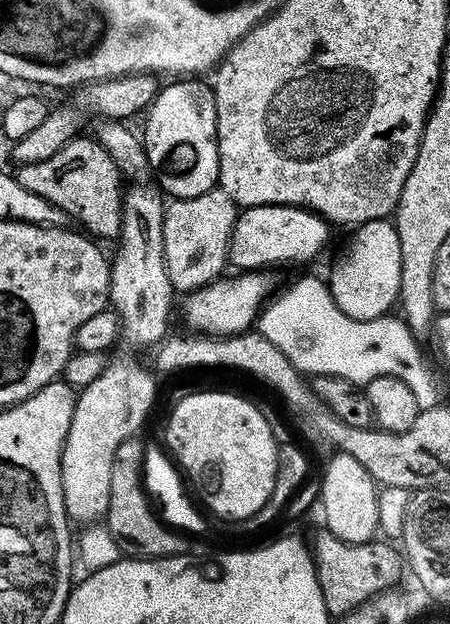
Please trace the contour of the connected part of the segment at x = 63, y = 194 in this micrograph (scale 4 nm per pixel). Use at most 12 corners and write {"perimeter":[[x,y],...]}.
{"perimeter":[[91,137],[20,166],[22,188],[119,239],[122,175]]}

